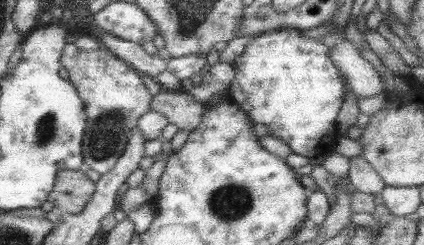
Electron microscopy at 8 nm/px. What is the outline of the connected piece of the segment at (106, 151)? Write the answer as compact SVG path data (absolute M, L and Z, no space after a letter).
M68 43L61 51L60 63L69 72L68 80L77 89L87 114L81 141L84 168L105 174L121 156L139 117L150 112L154 97L143 83L141 73L104 48L83 52Z

